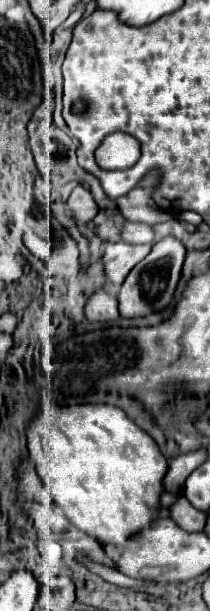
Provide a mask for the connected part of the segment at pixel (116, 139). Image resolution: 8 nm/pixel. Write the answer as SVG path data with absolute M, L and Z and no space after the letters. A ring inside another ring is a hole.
M111 133L95 151L95 161L103 169L129 169L139 159L139 141L127 133Z

